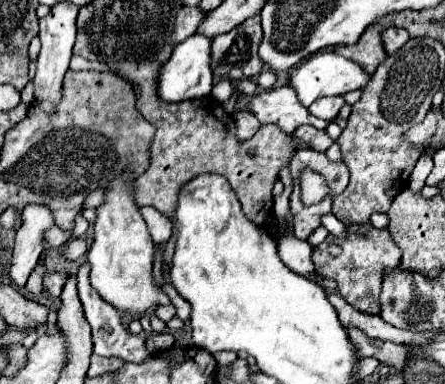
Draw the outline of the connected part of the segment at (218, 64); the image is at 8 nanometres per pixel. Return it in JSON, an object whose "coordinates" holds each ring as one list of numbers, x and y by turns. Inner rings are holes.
{"coordinates":[[251,17,239,27,231,29,225,35,217,35,211,47,211,69,215,79,229,75,233,67,241,67,245,77,255,77,261,73,263,63,257,55,259,43,263,39,261,17]]}

